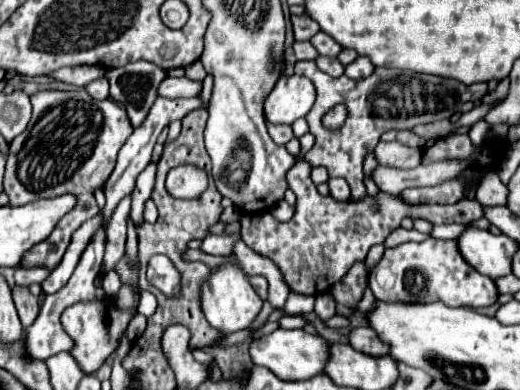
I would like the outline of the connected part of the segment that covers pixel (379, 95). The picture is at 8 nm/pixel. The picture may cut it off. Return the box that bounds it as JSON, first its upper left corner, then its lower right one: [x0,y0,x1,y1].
[296,60,488,202]

